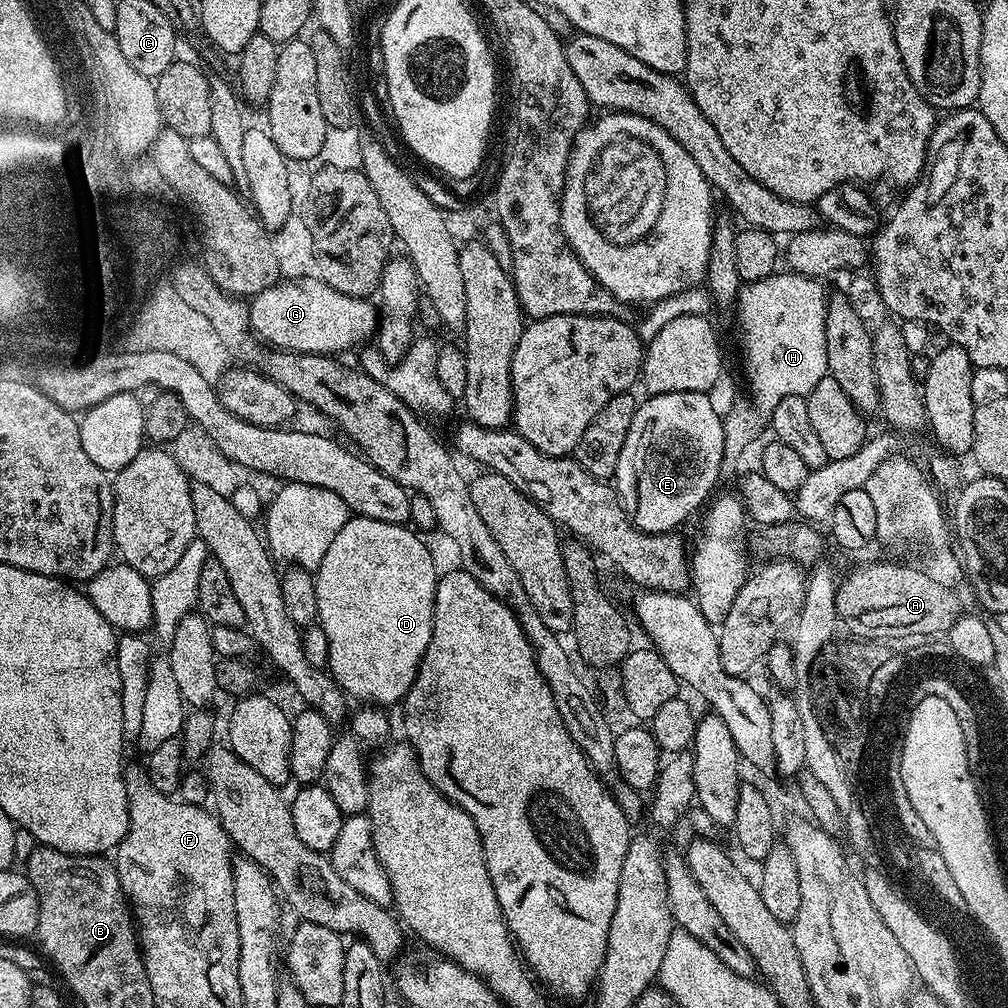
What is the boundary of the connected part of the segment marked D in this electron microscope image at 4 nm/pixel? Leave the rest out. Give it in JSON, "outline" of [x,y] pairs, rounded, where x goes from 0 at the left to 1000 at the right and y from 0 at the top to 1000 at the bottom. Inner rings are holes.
{"outline":[[[350,511],[343,518],[343,522],[339,522],[339,526],[335,526],[335,530],[331,530],[331,538],[327,538],[323,551],[319,553],[316,563],[313,564],[312,567],[313,588],[315,589],[315,609],[313,614],[317,623],[323,625],[323,633],[327,635],[327,653],[325,654],[324,666],[328,667],[330,673],[336,677],[338,684],[346,691],[354,690],[357,696],[364,696],[369,700],[396,699],[400,695],[402,688],[407,685],[407,681],[415,669],[417,654],[423,649],[423,641],[427,641],[435,566],[433,567],[433,560],[429,557],[429,552],[425,549],[424,542],[412,530],[414,531],[408,523],[399,520],[388,520],[371,514]]]}

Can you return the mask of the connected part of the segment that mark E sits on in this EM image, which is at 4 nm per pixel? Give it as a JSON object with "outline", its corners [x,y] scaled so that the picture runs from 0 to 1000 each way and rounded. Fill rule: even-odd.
{"outline":[[[662,389],[642,395],[644,397],[636,396],[632,400],[629,419],[625,419],[625,431],[621,431],[621,442],[617,442],[617,451],[613,453],[609,483],[631,523],[638,528],[665,528],[674,525],[674,520],[685,515],[690,507],[693,509],[711,487],[714,463],[720,457],[718,418],[706,402],[707,394],[700,389]]]}

